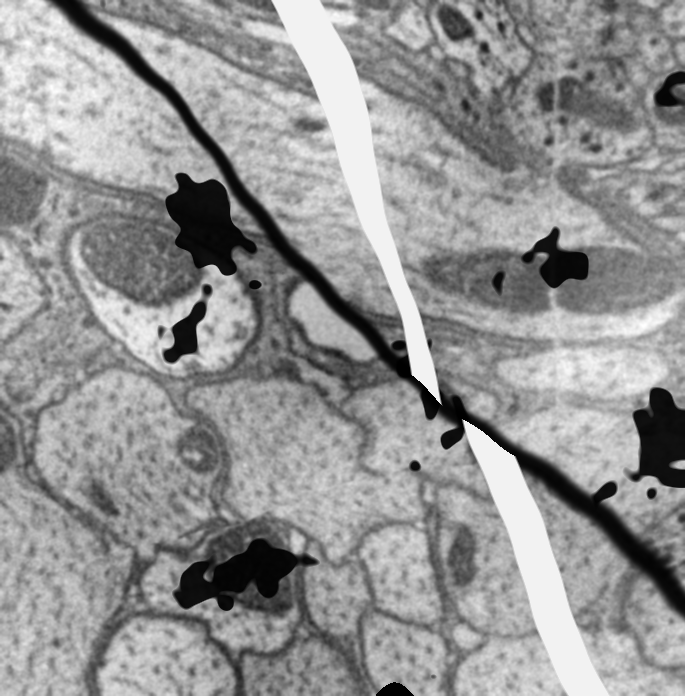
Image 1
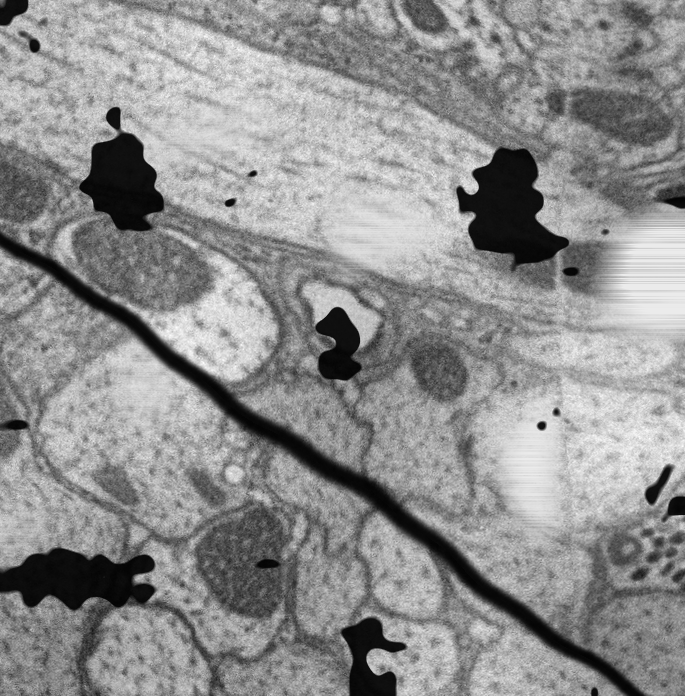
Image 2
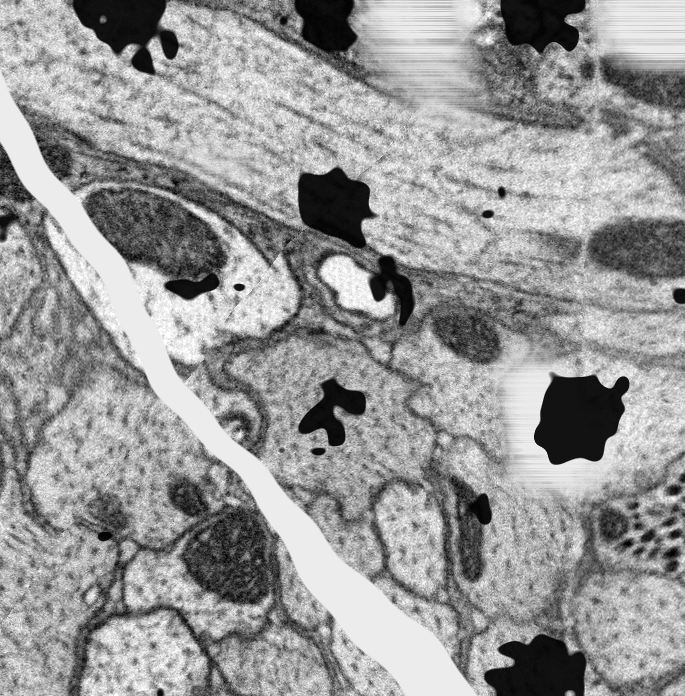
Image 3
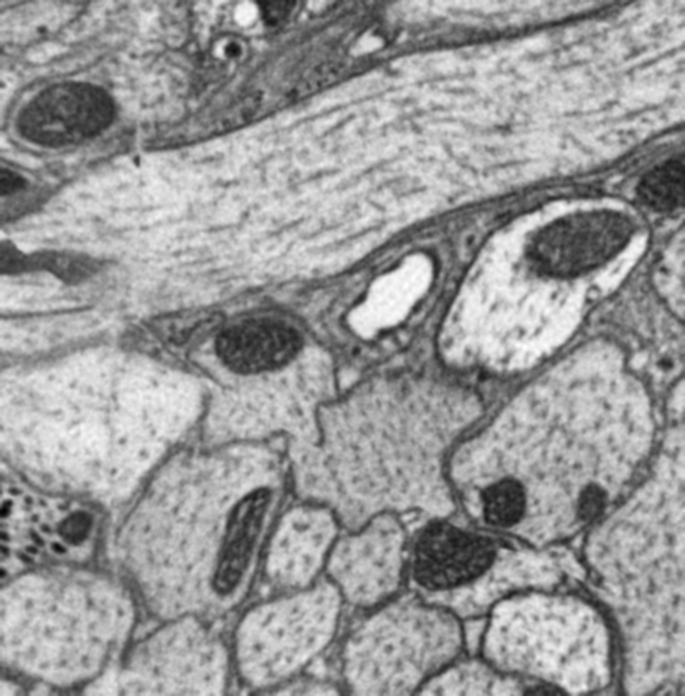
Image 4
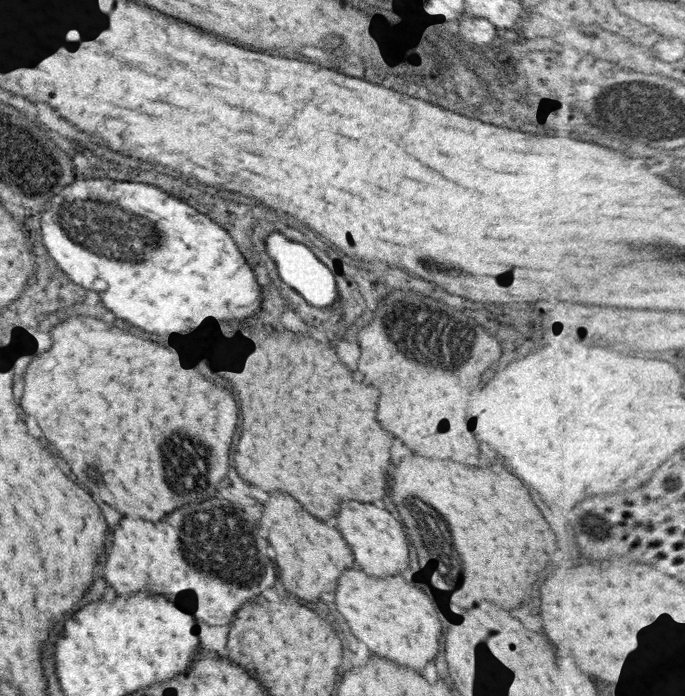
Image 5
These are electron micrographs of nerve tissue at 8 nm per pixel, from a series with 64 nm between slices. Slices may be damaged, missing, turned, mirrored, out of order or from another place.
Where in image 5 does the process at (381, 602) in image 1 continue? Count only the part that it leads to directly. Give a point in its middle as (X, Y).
(377, 541)

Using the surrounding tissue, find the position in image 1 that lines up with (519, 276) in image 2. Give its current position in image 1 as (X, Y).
(511, 297)

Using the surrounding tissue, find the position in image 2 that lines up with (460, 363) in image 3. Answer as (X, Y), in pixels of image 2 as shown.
(423, 395)

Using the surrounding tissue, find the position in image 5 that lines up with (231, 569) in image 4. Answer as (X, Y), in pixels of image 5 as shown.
(446, 568)

